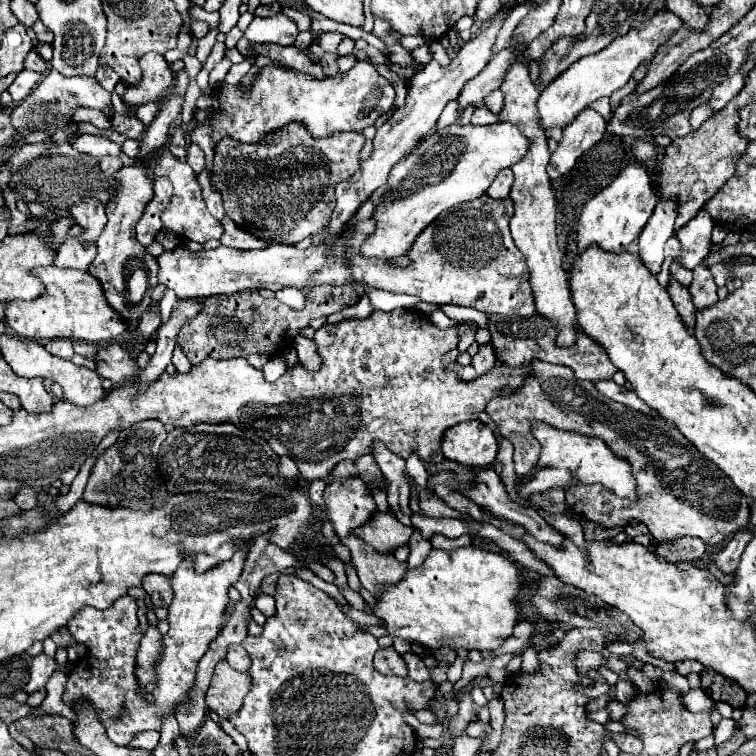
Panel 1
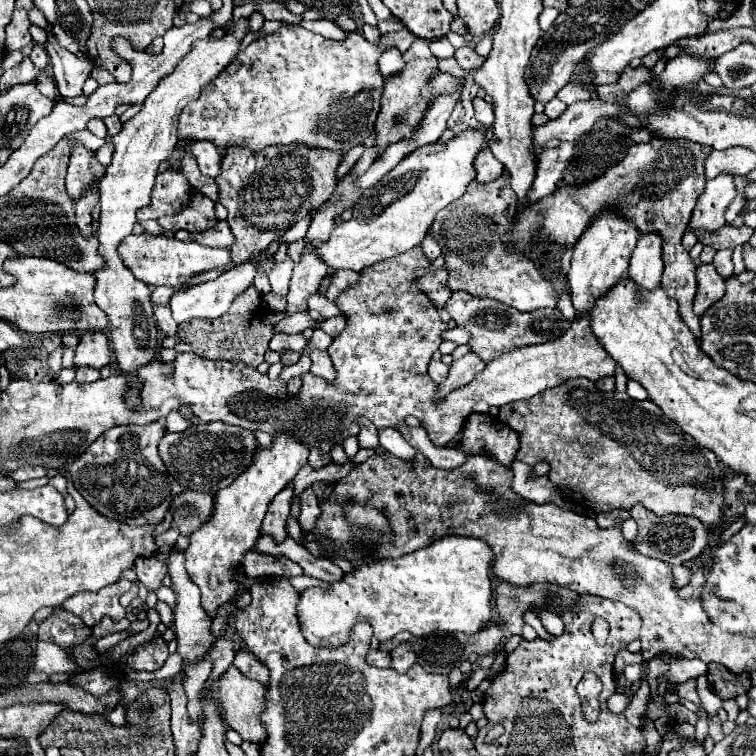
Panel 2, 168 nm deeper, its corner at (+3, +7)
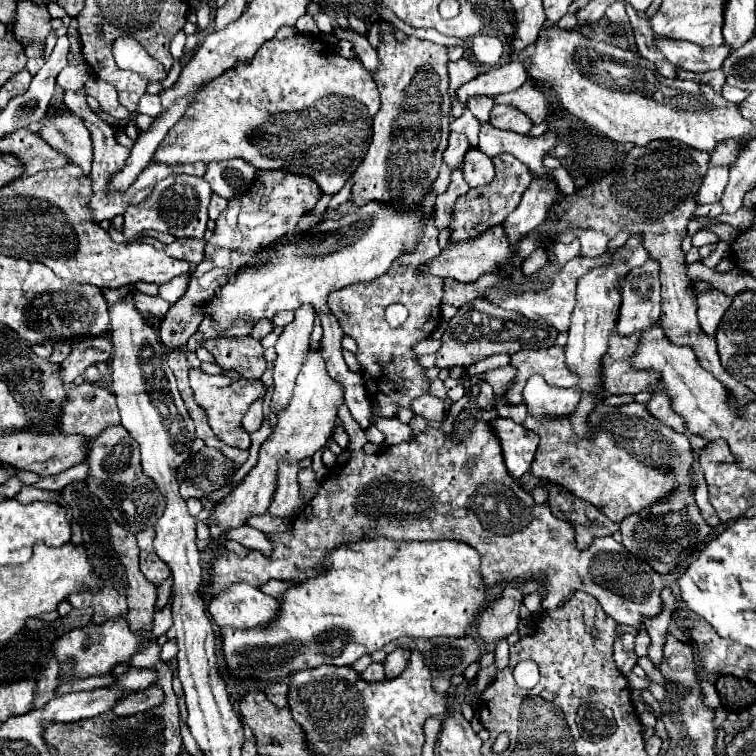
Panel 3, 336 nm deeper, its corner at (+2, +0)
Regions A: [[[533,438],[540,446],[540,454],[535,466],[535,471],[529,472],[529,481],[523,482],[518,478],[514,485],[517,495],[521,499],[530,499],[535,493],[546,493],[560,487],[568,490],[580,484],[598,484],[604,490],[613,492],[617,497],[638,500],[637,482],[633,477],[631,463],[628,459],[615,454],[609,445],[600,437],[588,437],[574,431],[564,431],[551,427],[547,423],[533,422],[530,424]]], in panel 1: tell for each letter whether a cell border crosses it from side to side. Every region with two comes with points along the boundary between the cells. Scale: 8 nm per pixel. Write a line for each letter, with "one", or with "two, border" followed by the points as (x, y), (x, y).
A: one

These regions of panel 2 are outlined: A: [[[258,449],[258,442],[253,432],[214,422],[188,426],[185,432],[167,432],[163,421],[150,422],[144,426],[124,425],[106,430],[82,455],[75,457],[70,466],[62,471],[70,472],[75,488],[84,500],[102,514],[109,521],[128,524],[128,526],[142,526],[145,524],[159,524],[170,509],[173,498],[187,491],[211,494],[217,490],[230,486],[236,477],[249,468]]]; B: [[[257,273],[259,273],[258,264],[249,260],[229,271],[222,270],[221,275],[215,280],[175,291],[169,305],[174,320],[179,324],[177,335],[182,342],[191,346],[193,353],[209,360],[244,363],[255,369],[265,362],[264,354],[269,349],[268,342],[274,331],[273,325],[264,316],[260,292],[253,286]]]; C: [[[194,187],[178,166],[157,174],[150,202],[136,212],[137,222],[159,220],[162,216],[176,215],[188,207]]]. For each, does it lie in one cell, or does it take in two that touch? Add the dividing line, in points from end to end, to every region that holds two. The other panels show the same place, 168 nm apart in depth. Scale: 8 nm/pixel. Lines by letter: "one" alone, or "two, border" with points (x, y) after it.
A: two, border (166, 431), (159, 439), (158, 455), (168, 473), (184, 489)
B: two, border (253, 286), (243, 291), (224, 314), (215, 318), (196, 317), (179, 324)
C: one

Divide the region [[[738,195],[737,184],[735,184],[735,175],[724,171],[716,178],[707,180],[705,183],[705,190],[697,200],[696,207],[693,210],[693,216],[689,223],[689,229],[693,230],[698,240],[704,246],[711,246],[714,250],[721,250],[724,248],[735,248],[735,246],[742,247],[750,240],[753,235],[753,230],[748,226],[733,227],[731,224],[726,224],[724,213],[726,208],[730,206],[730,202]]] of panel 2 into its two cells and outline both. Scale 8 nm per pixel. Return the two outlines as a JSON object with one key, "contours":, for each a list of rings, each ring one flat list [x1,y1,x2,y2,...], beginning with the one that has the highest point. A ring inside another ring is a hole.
{"contours":[[[724,171,716,178,707,180,705,190,694,207,689,229,703,228,708,232,714,232,726,225,724,213,737,195,735,175,732,173]],[[726,224,714,230,714,232,708,232,703,228,693,229,693,233,696,234,698,240,704,246,711,246,714,250,721,250,724,248,735,248,735,246,742,247,750,240,753,235,753,230,748,226,733,227,731,224]]]}

